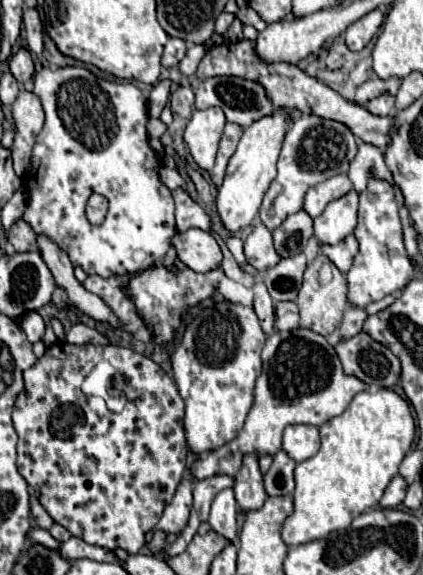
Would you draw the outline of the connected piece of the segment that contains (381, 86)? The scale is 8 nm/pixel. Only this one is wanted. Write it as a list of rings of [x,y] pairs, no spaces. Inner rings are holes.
[[[390,77],[388,81],[384,79],[368,79],[366,83],[358,85],[356,87],[356,103],[360,105],[366,105],[366,101],[378,97],[378,95],[384,95],[384,93],[390,93],[390,95],[396,95],[398,87],[400,87],[402,79],[400,77]]]

